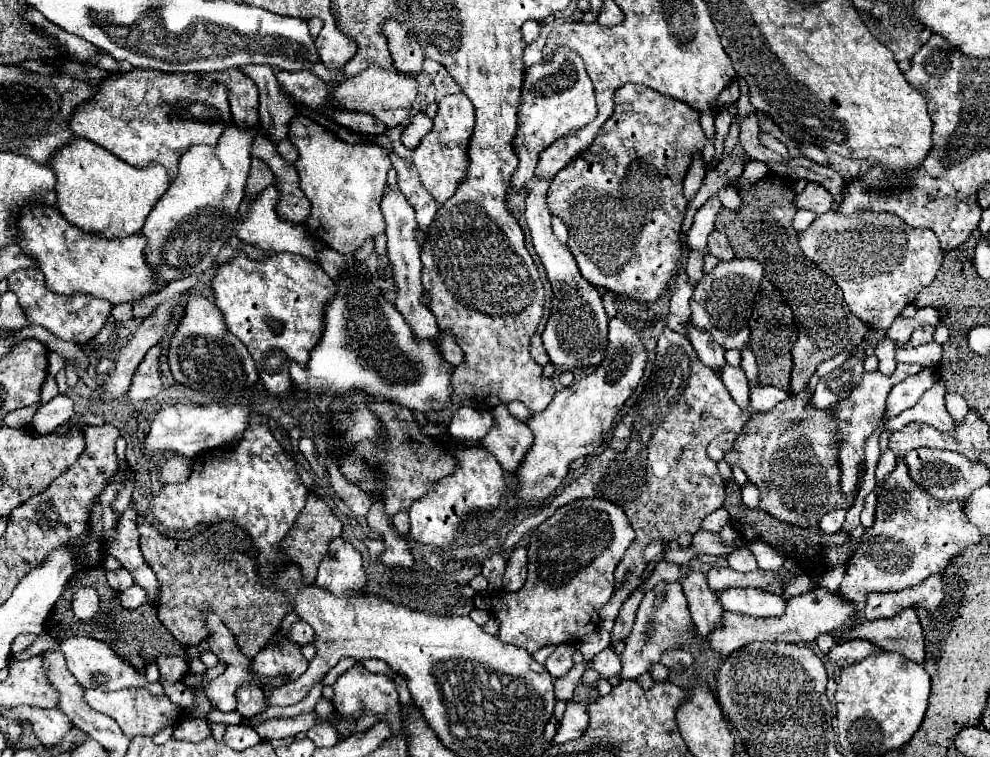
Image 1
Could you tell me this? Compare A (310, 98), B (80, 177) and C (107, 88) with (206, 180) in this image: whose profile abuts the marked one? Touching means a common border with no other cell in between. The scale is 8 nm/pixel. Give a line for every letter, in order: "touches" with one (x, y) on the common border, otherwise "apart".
A: apart
B: touches (154, 206)
C: touches (198, 144)

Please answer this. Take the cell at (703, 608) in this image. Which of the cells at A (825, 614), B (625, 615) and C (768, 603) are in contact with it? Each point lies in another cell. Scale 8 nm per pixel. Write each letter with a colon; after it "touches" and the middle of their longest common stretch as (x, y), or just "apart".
A: touches (717, 627)
B: apart
C: touches (720, 603)

